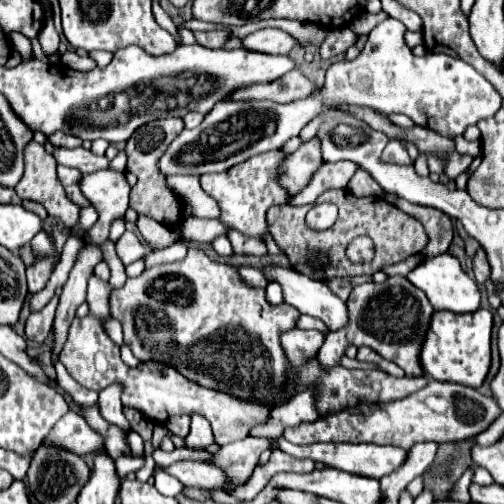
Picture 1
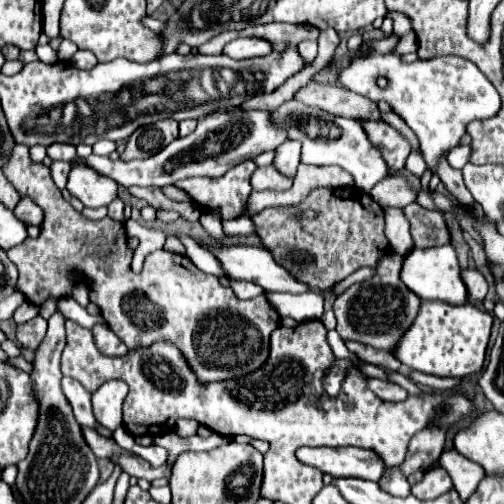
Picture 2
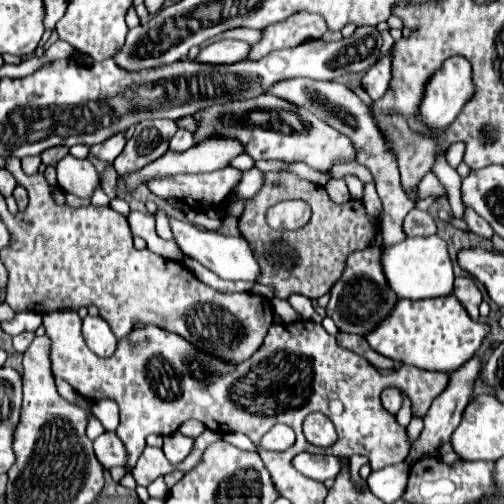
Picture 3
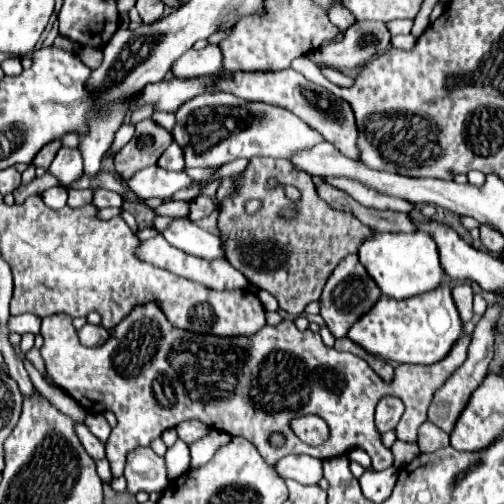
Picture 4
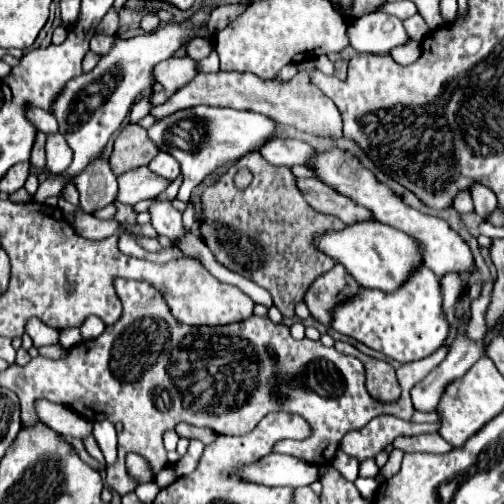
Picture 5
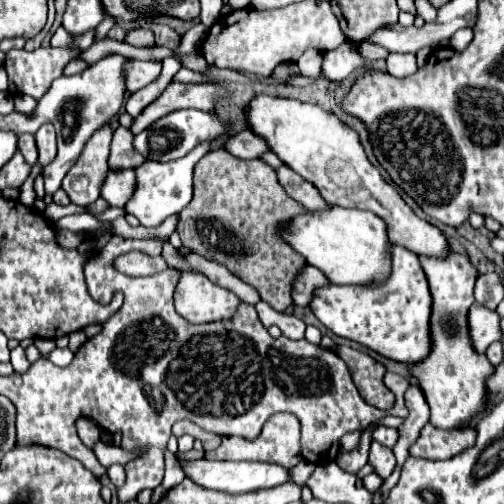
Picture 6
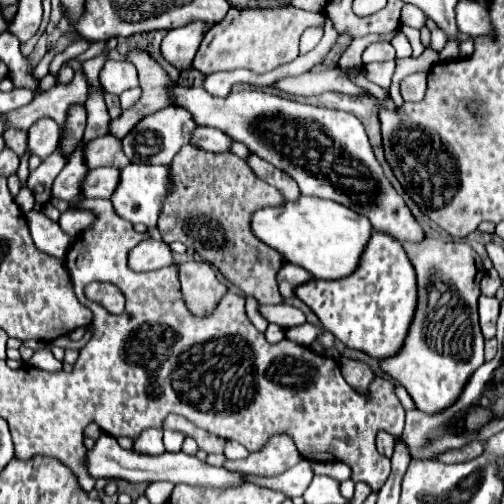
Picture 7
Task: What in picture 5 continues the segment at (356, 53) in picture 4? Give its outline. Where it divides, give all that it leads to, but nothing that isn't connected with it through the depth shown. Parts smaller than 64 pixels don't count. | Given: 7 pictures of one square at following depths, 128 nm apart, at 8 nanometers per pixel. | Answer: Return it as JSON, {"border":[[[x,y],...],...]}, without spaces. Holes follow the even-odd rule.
{"border":[[[382,12],[350,24],[350,44],[360,54],[388,54],[392,48],[406,44],[408,40],[410,36],[406,34],[402,20]]]}

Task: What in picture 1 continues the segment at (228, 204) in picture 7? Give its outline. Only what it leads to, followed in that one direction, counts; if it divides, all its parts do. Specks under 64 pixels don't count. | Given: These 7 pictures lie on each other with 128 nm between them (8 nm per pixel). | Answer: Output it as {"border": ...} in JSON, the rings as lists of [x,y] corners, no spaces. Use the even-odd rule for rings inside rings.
{"border":[[[328,190],[322,196],[318,196],[316,204],[320,202],[334,202],[338,206],[338,220],[334,226],[328,230],[312,230],[306,226],[304,218],[310,206],[272,206],[268,210],[268,232],[272,234],[274,242],[280,246],[280,250],[288,256],[290,266],[314,280],[332,280],[332,278],[344,278],[344,276],[360,276],[360,274],[374,274],[382,266],[396,264],[408,256],[418,254],[426,242],[428,236],[422,228],[422,224],[398,210],[396,206],[390,206],[378,196],[368,196],[368,198],[358,198],[348,190]],[[358,236],[370,236],[374,242],[374,258],[368,264],[354,264],[346,256],[348,244],[358,238]]]}

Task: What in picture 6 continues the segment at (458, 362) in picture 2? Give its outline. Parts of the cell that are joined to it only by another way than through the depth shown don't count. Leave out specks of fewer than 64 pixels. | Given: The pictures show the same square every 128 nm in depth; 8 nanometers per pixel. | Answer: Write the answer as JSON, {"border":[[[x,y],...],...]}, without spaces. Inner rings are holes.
{"border":[[[392,246],[392,274],[388,276],[388,280],[380,284],[368,284],[368,286],[336,286],[336,284],[320,286],[314,292],[314,298],[310,302],[310,308],[316,314],[316,318],[332,334],[358,342],[378,352],[384,358],[406,362],[406,364],[414,364],[430,352],[430,346],[432,346],[430,344],[430,306],[432,306],[432,296],[430,296],[428,282],[426,282],[426,276],[418,258],[416,254],[400,246]]]}

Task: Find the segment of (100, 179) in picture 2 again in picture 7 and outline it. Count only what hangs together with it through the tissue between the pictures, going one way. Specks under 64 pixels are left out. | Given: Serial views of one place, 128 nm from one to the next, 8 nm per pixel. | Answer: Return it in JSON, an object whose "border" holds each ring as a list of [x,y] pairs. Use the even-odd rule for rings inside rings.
{"border":[[[48,118],[38,120],[28,130],[28,146],[32,154],[40,156],[42,160],[48,158],[58,148],[58,138],[60,138],[60,126]]]}

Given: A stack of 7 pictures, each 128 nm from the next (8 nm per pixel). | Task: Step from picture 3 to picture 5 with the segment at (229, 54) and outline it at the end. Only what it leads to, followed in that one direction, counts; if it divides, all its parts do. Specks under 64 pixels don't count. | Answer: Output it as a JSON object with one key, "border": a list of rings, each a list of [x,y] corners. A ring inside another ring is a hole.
{"border":[[[188,56],[186,58],[168,58],[168,60],[162,60],[160,64],[156,64],[156,84],[160,84],[162,90],[153,92],[151,96],[152,107],[163,104],[178,88],[188,84],[194,76],[196,76],[196,62]]]}

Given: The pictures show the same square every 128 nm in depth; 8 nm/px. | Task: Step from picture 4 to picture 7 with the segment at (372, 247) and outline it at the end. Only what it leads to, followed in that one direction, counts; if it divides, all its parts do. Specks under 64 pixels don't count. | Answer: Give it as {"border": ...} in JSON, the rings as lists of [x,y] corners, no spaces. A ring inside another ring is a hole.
{"border":[[[300,196],[296,202],[260,208],[252,214],[250,228],[258,240],[280,252],[286,262],[302,266],[314,278],[322,280],[336,280],[352,274],[372,234],[372,224],[366,216],[338,202],[314,196]]]}

